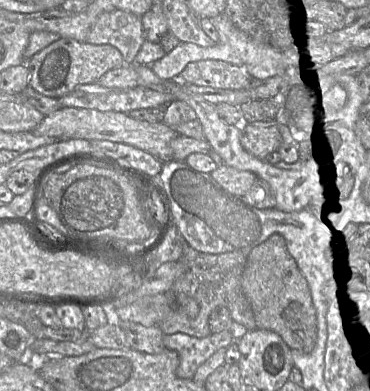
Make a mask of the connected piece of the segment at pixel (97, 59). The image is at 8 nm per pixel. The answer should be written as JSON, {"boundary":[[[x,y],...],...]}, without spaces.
{"boundary":[[[60,37],[28,60],[29,86],[41,95],[59,99],[76,86],[97,82],[107,71],[124,64],[121,53],[111,45],[94,45],[85,41]]]}

